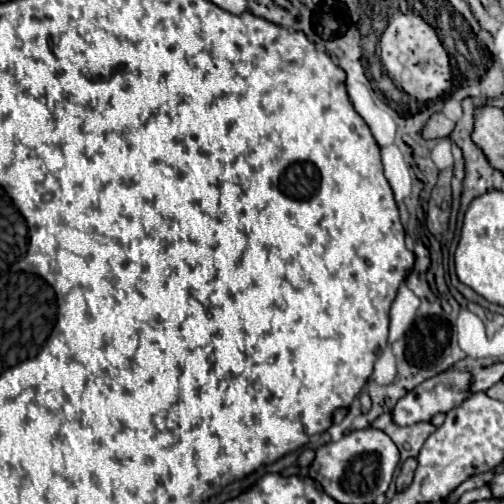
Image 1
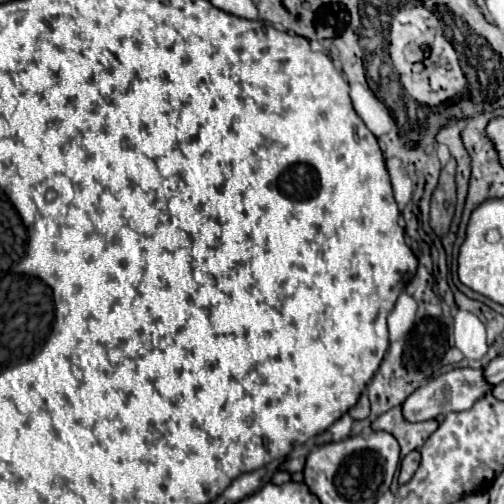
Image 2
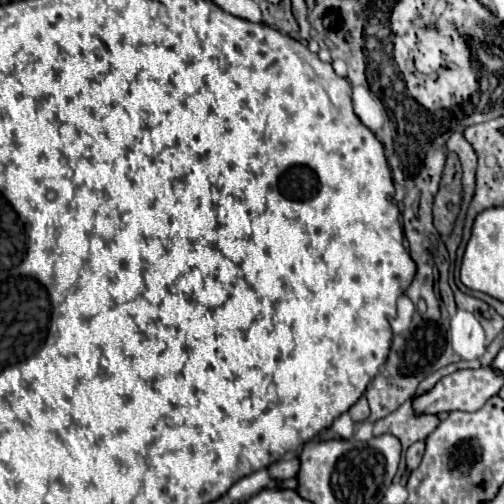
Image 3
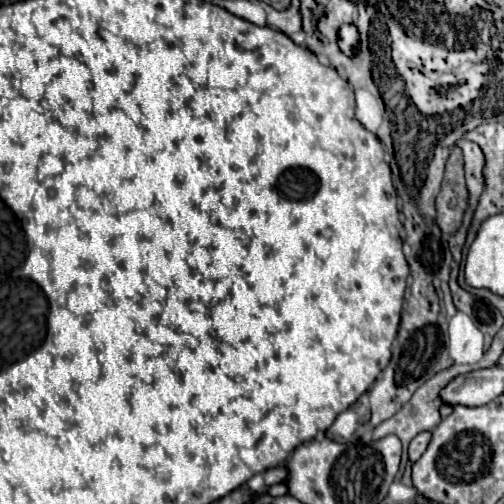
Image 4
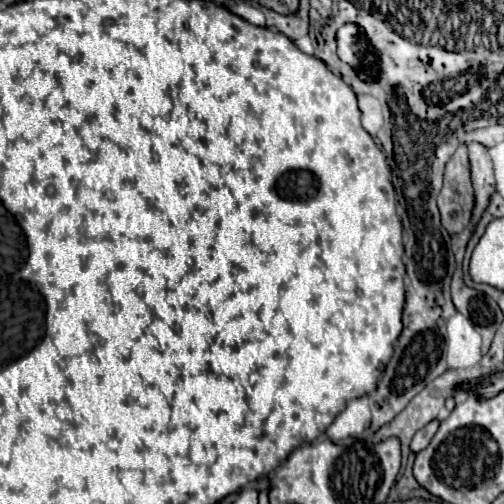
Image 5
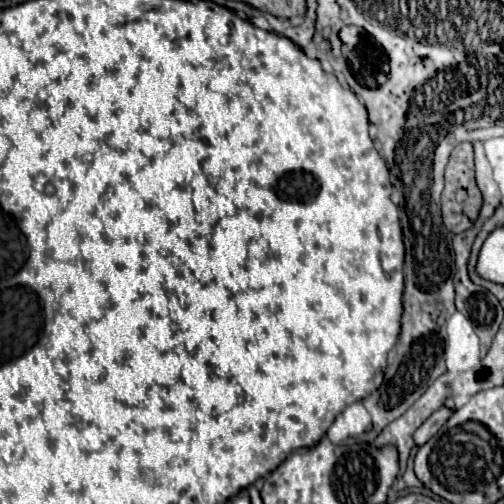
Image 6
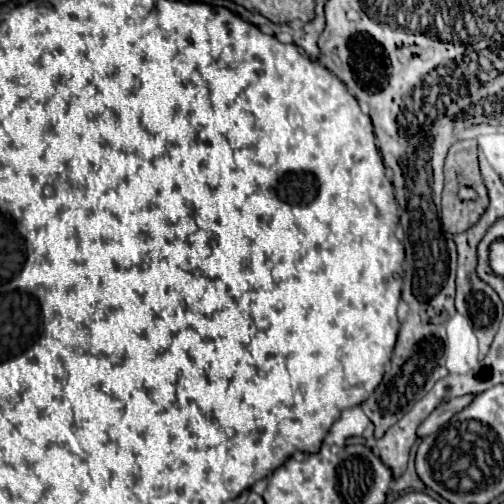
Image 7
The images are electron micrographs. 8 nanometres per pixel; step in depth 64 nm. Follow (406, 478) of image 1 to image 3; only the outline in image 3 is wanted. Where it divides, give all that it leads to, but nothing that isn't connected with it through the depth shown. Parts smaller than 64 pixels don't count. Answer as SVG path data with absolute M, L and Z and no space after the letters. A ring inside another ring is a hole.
M424 440L414 442L414 444L406 450L406 464L408 464L408 472L410 472L410 470L414 470L414 468L420 464L422 454L424 454Z

